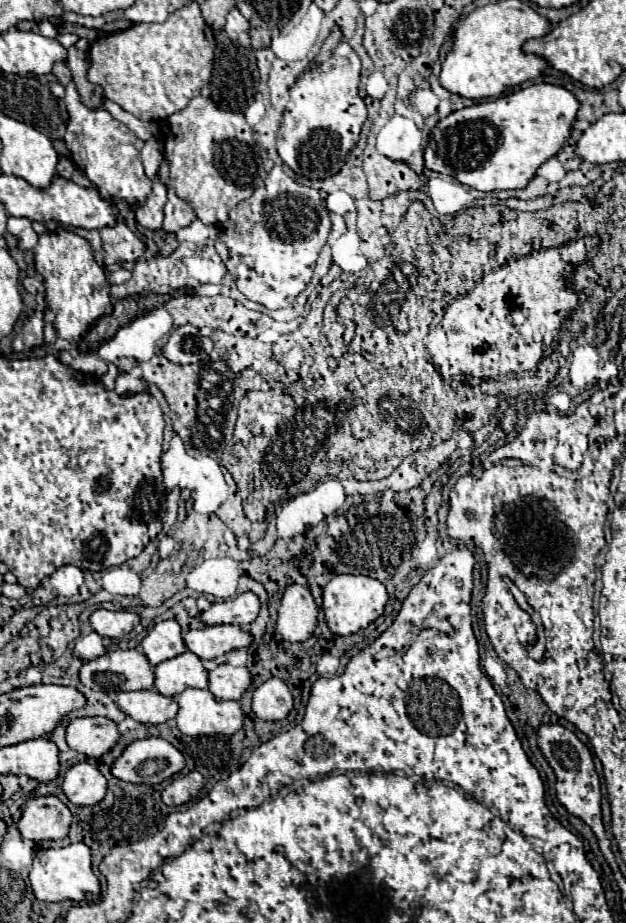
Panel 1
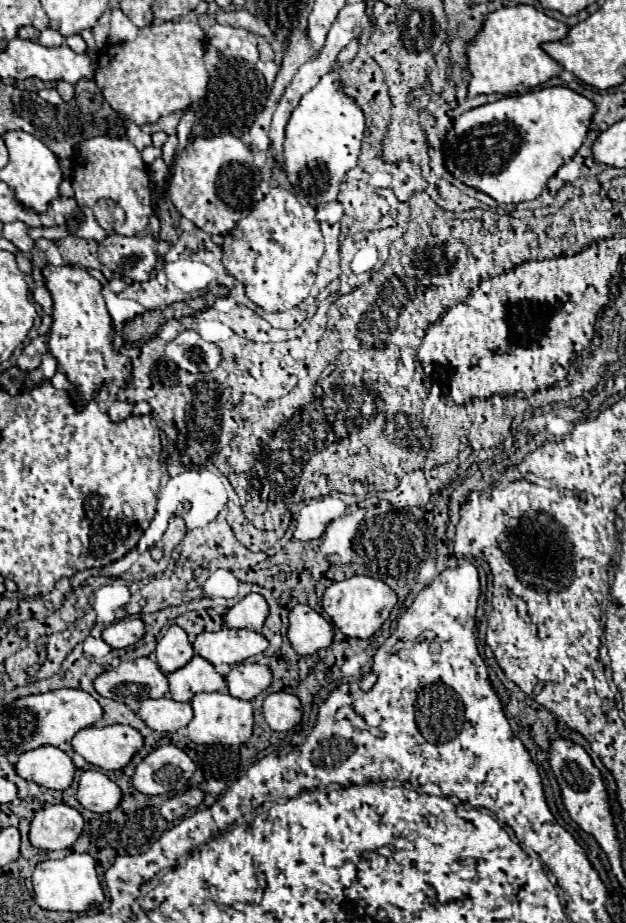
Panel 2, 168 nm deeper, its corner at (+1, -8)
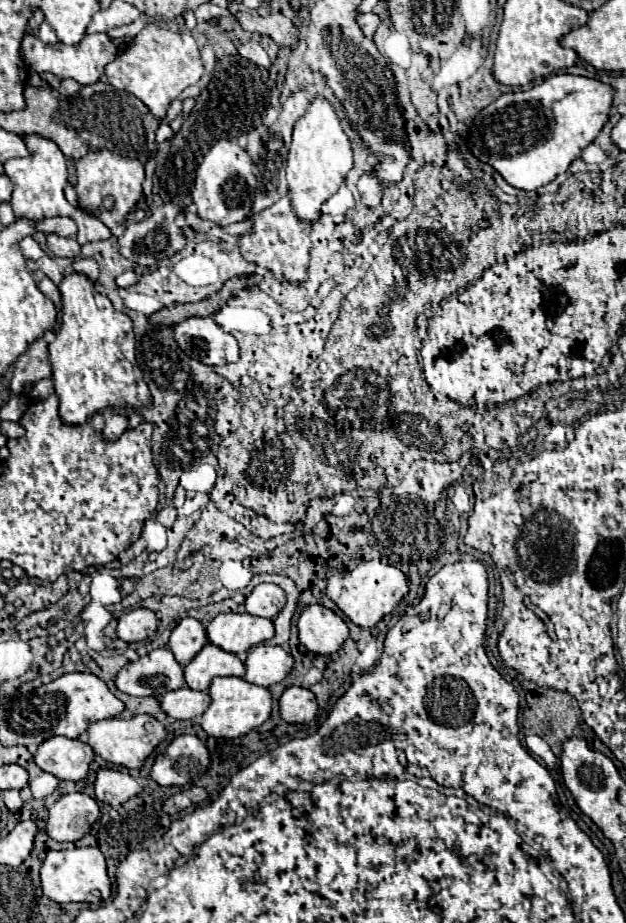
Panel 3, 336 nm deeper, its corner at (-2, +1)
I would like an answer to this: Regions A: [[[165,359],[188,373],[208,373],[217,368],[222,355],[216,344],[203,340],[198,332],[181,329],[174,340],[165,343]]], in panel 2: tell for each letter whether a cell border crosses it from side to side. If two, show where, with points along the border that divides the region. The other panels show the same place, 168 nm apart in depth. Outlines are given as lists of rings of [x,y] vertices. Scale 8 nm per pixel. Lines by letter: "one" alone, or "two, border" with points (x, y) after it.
A: one

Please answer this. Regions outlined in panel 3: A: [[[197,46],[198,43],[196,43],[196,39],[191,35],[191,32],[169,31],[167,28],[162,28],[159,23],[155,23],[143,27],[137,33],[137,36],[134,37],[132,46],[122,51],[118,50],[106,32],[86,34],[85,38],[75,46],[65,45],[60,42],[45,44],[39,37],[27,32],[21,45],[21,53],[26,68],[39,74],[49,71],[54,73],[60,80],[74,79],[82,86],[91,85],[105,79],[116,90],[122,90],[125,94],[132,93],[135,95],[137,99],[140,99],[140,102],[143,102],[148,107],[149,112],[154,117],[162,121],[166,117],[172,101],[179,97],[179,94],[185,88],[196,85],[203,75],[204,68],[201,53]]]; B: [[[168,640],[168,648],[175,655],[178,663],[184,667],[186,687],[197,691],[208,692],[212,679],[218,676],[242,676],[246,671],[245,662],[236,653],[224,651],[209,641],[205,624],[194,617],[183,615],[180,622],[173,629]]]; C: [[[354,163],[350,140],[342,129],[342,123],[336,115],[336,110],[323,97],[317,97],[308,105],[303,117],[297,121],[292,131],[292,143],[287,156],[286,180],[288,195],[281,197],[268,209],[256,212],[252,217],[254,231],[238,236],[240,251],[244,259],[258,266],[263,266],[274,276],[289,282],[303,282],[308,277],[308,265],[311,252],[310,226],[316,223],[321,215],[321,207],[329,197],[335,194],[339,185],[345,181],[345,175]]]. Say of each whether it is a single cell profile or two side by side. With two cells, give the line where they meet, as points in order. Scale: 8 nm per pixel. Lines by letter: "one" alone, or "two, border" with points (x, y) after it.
A: two, border (119, 51), (114, 59), (104, 67), (103, 75), (105, 78)
B: two, border (209, 641), (196, 654), (184, 667)
C: two, border (289, 195), (290, 207), (309, 226)

